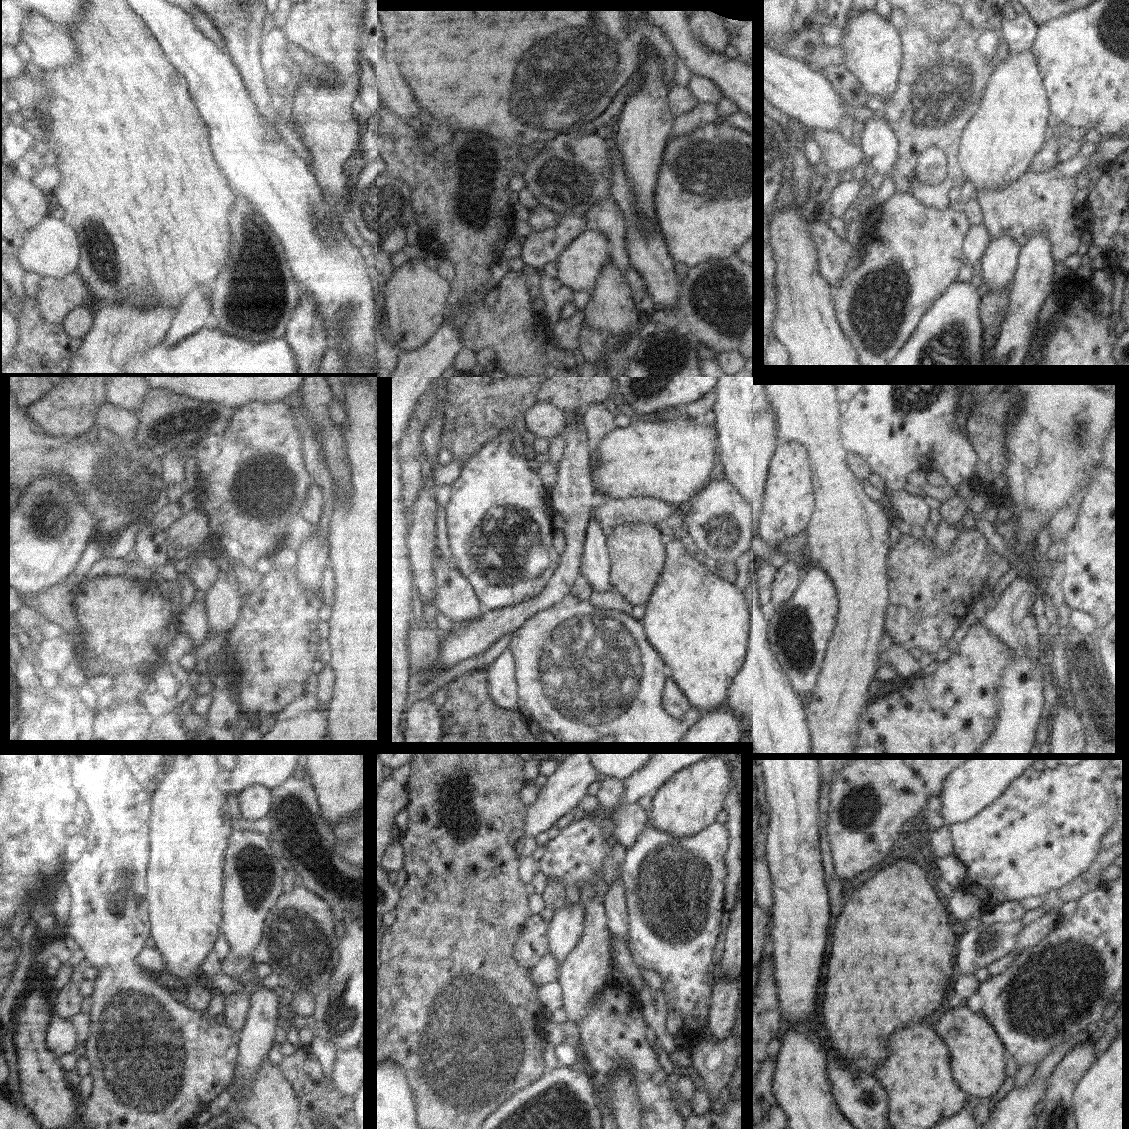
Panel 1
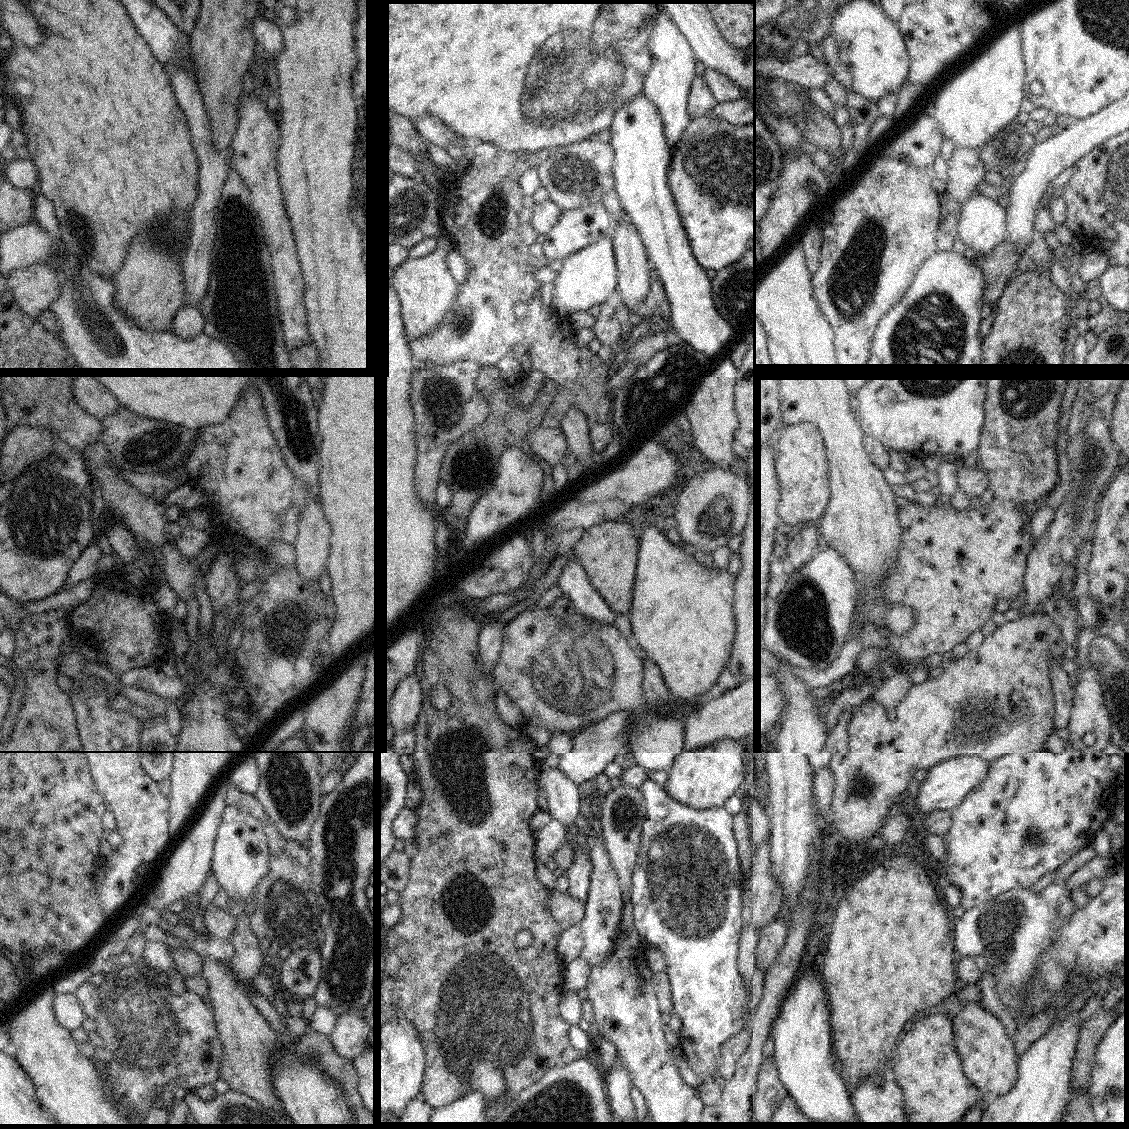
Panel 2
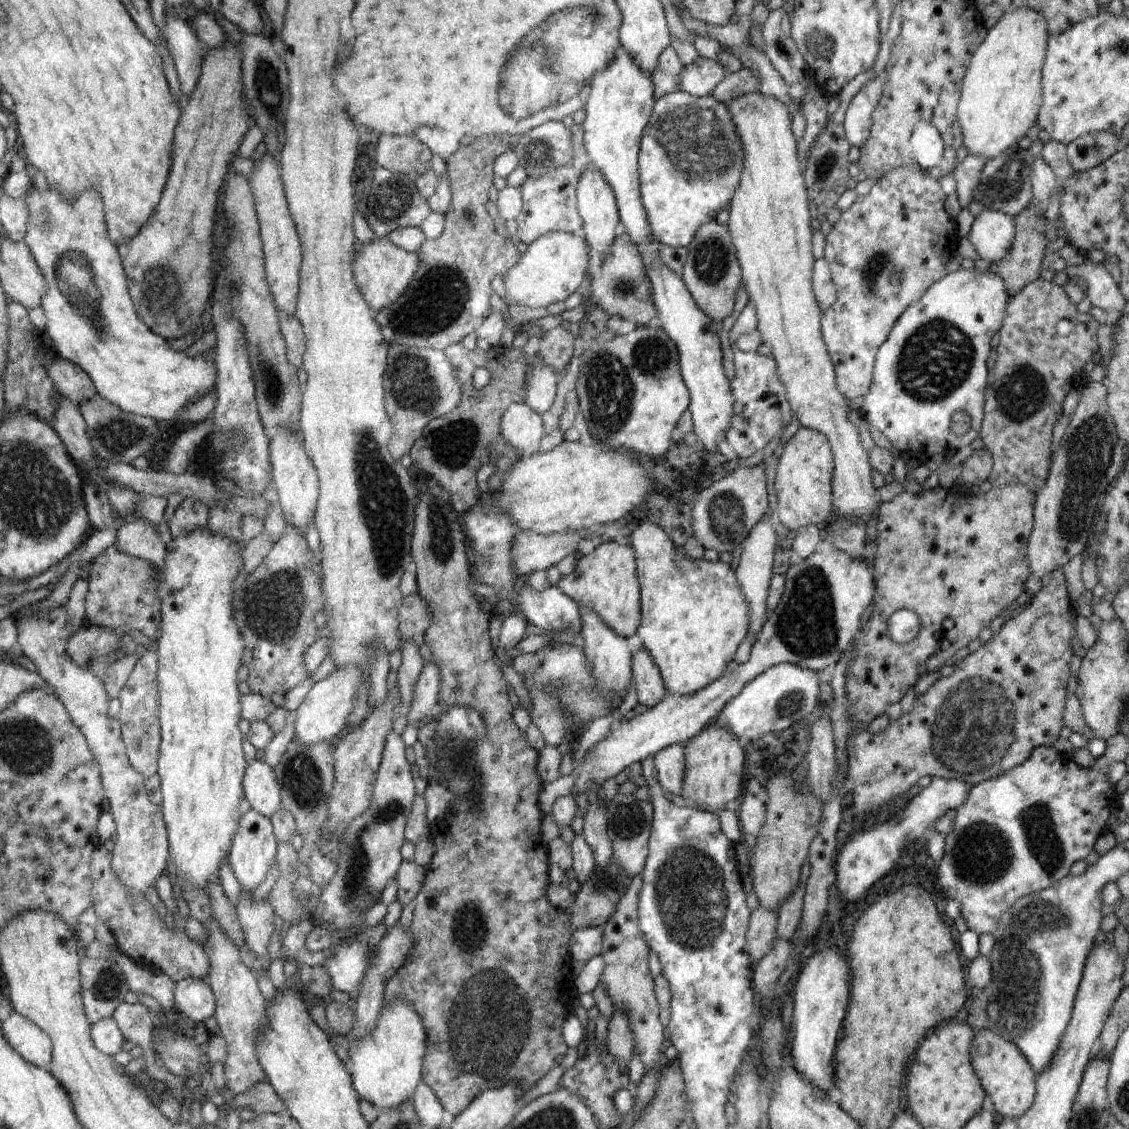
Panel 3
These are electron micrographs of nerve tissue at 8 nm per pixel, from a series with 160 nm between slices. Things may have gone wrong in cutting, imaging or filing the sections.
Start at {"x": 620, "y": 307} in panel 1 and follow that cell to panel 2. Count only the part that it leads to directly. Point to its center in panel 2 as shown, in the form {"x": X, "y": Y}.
{"x": 634, "y": 273}

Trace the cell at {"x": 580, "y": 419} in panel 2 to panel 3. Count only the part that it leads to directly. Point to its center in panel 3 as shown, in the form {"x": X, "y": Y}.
{"x": 542, "y": 380}

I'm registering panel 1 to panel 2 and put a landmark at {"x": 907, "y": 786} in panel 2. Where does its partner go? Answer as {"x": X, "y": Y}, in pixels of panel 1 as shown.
{"x": 908, "y": 803}

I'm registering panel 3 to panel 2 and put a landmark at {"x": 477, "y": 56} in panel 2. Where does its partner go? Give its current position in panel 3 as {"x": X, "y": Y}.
{"x": 460, "y": 47}

